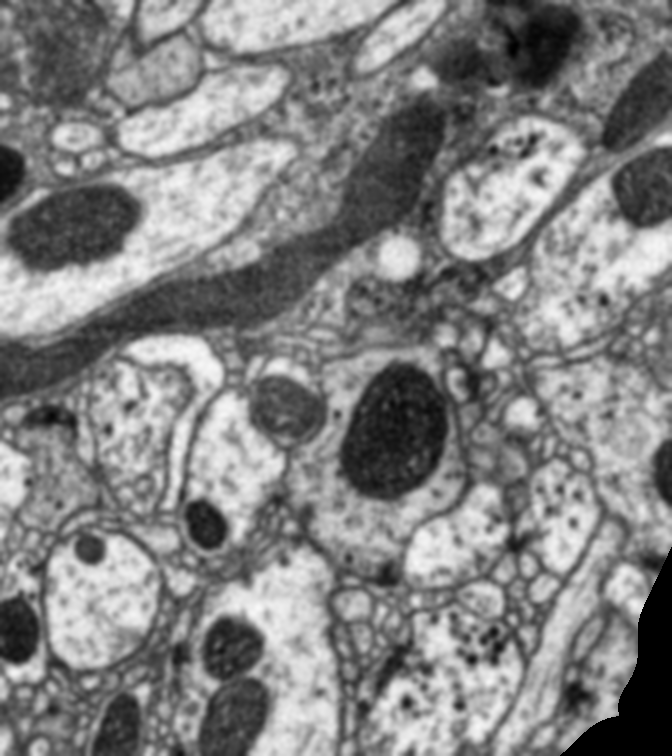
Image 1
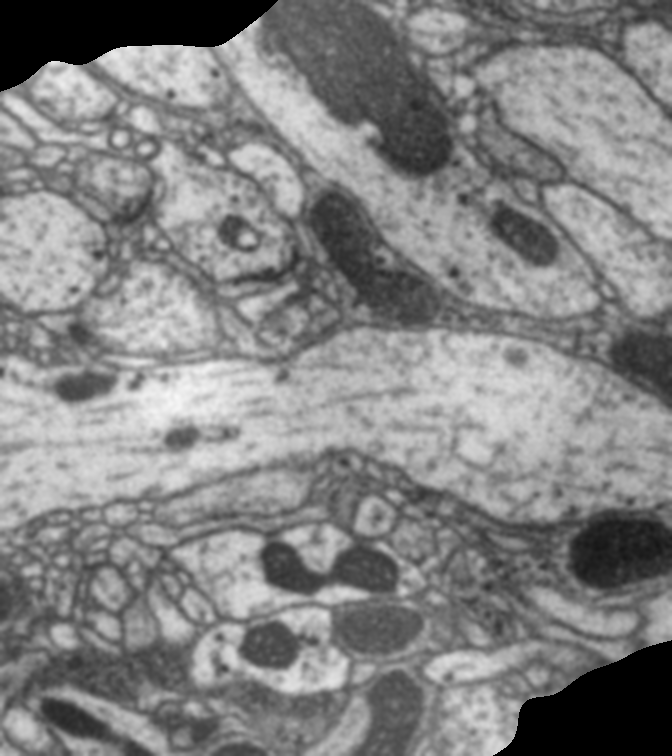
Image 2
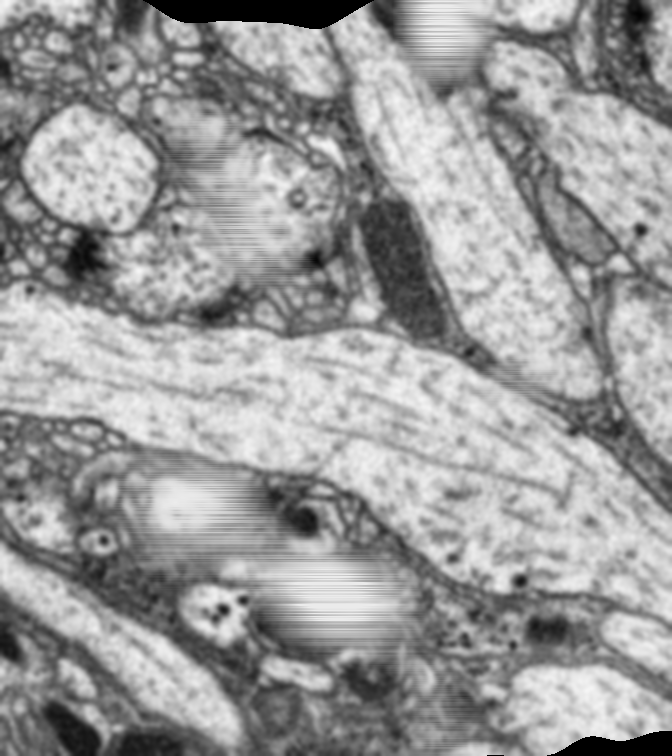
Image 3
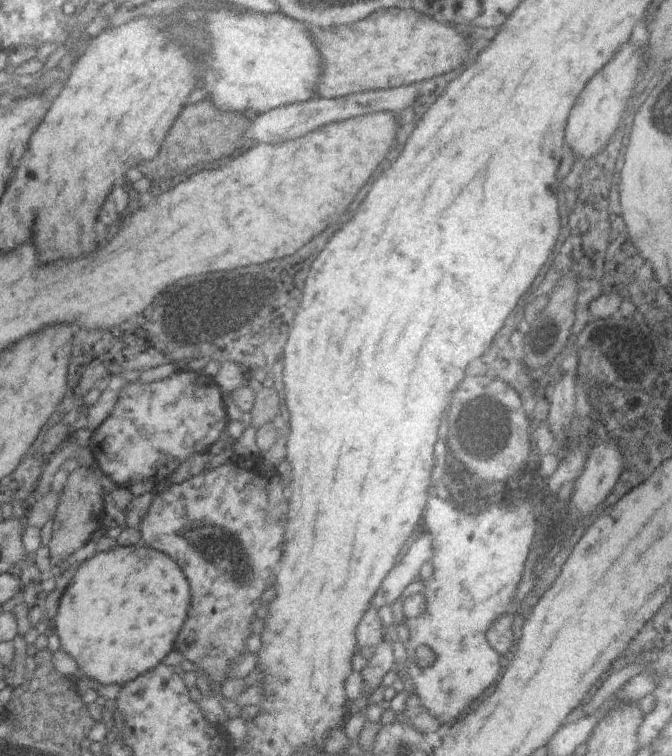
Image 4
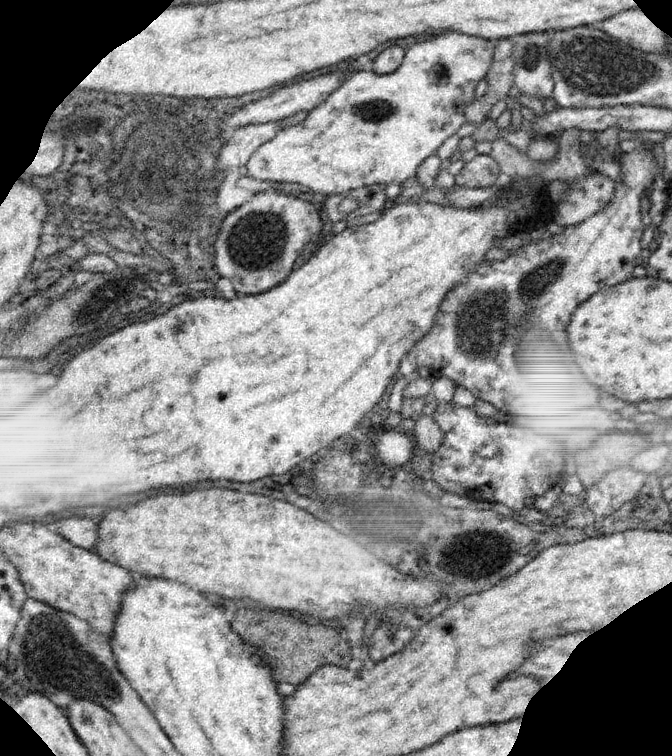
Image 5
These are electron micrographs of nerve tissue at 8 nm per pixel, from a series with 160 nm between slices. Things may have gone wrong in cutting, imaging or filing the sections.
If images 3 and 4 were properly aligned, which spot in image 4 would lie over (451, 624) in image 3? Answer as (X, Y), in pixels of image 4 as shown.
(588, 276)

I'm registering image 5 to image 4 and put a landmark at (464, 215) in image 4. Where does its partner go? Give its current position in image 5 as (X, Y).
(132, 415)

